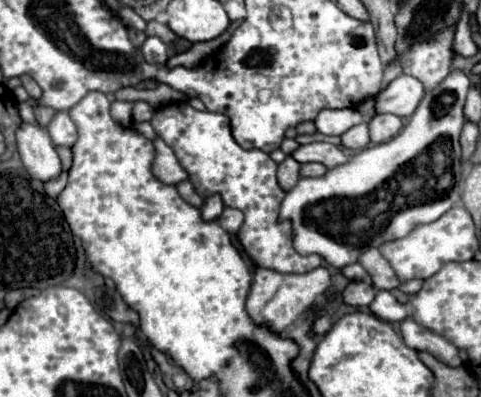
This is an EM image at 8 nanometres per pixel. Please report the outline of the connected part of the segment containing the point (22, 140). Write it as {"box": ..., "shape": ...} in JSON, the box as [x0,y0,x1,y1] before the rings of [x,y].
{"box":[17,123,61,181],"shape":[[[23,123],[17,129],[17,149],[27,173],[39,181],[51,181],[61,175],[61,159],[43,127]]]}

